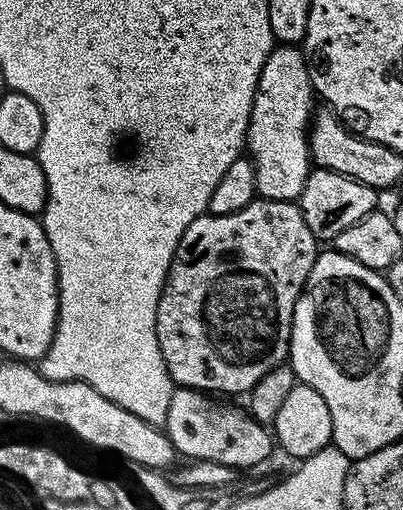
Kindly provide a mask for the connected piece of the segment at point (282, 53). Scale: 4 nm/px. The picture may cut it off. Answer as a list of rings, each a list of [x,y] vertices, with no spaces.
[[[296,44],[273,45],[258,76],[248,125],[247,157],[252,159],[259,197],[296,202],[306,188],[308,173],[314,169],[308,147],[308,132],[314,113],[314,91],[303,49]]]

